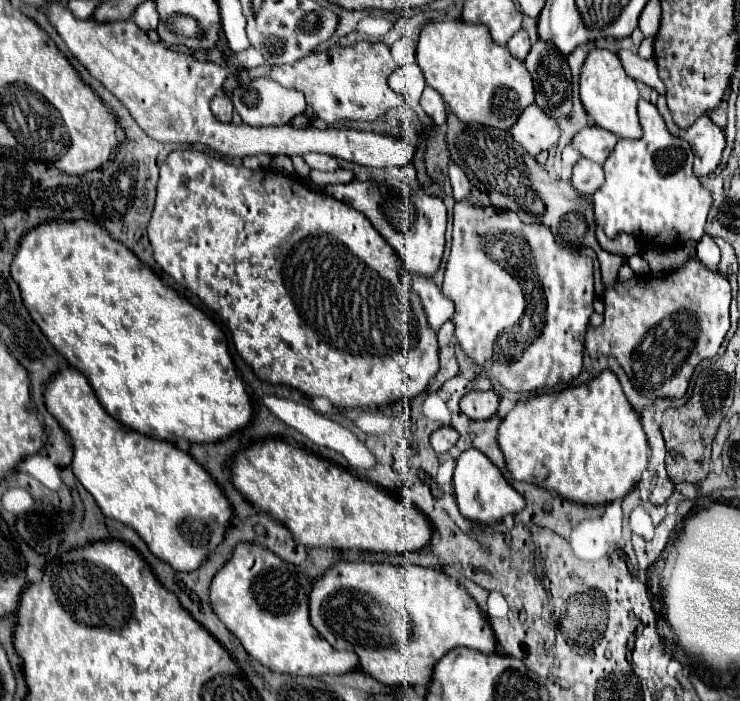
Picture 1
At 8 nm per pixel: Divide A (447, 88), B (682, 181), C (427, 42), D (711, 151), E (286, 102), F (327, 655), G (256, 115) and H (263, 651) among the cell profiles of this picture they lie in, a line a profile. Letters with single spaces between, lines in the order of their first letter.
A C
B
D
E G
F H

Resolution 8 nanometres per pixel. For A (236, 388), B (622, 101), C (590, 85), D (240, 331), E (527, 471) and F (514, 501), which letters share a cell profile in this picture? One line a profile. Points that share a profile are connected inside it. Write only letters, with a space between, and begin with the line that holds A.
A
B C
D
E
F

